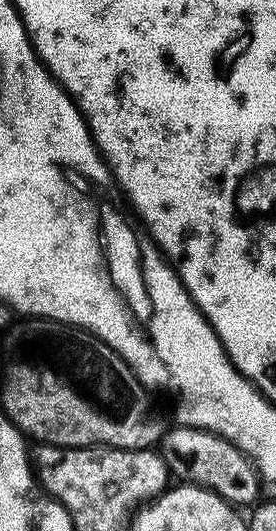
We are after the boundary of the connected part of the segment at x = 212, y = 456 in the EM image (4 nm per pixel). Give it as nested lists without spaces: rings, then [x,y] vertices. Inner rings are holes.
[[[177,425],[166,430],[160,444],[160,454],[165,456],[165,463],[174,476],[189,475],[190,484],[204,487],[221,496],[226,503],[249,503],[259,495],[259,476],[253,460],[245,455],[234,443],[228,443],[211,431],[199,427]]]

